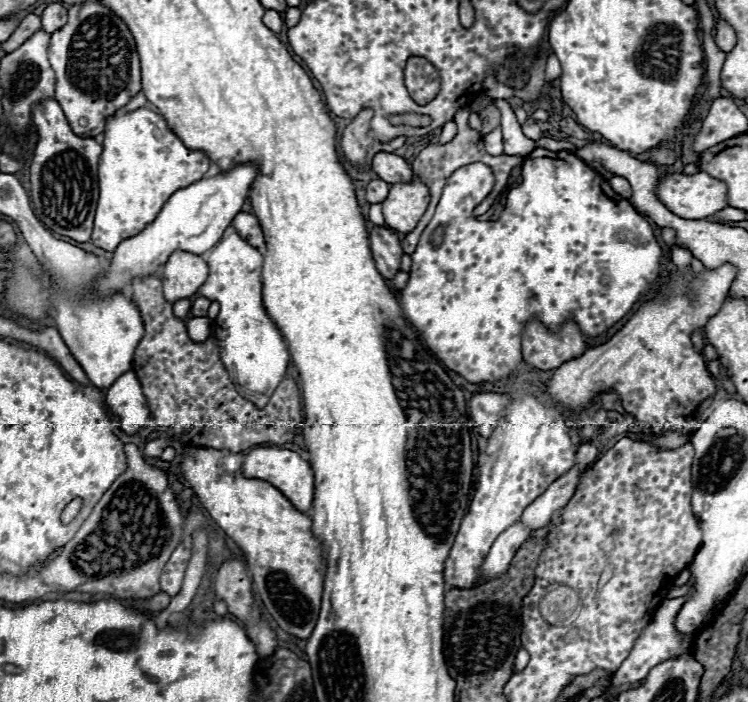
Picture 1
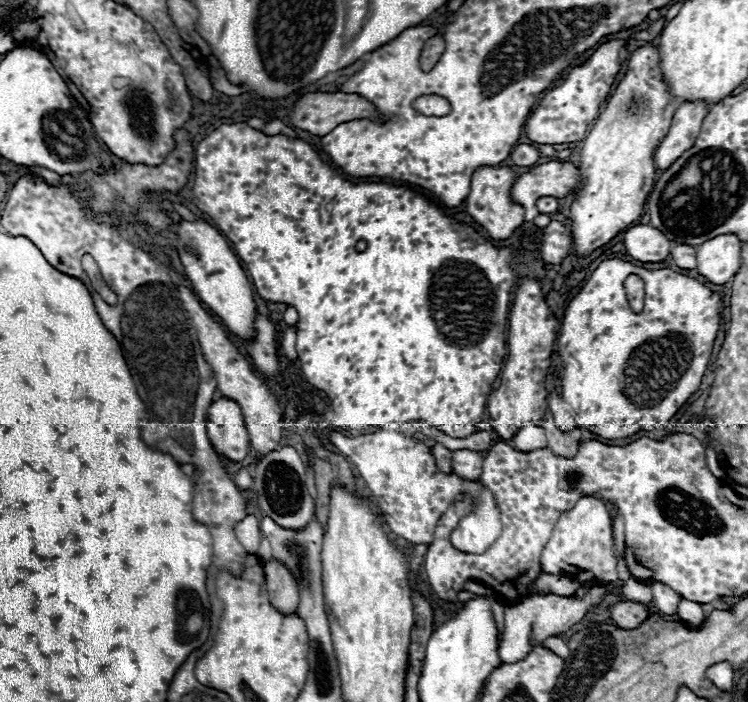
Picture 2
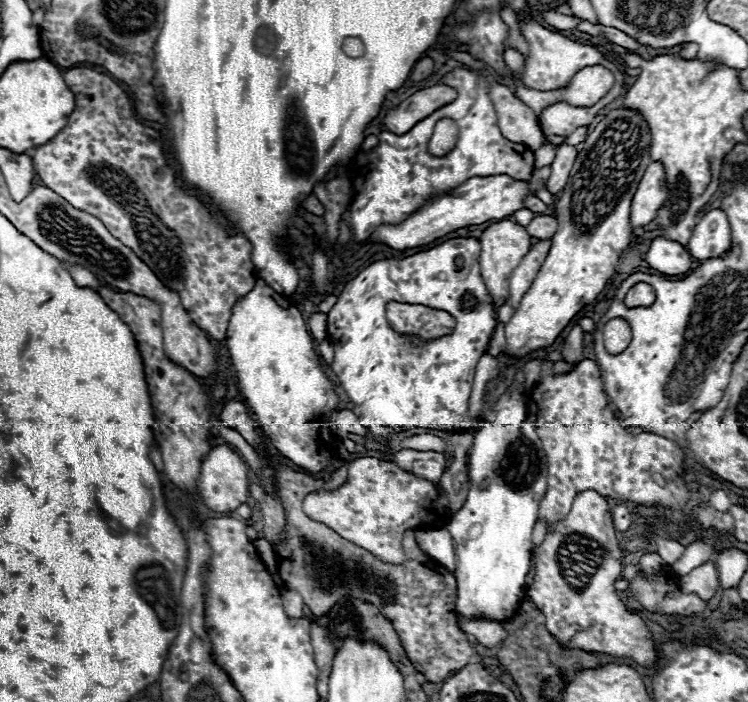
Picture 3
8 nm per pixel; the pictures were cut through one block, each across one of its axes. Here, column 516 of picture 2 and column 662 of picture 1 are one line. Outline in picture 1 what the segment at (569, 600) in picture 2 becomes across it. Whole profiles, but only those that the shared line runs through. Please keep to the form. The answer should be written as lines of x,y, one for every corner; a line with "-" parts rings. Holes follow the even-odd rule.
690,588
686,596
674,598
674,600
664,600
664,602
658,606
658,610
654,612
650,624
648,624
648,626
642,630
642,634
638,636
638,640
636,640
636,644
634,644
630,656
628,656
628,658
620,664
620,668
614,672
614,676
612,676
612,686
630,684
630,682
640,682
642,678
646,678
646,674
650,672
650,668
654,668
656,664
660,664
660,662
664,662
664,660
670,660
670,658
676,658
676,656
680,656
680,654
690,652
690,646
686,646
686,644
680,640
680,634
678,634
678,630
674,628
674,618
676,618
676,614
680,612
682,604
684,604
692,594
694,594
694,588

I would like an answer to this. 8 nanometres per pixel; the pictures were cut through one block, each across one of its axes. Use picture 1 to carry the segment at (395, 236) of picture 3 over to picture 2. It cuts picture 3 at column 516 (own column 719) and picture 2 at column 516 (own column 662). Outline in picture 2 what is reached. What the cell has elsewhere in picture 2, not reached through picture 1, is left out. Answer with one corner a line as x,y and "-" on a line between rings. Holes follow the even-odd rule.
546,162
530,172
518,176
512,184
510,196
516,204
524,208
525,220
532,222
539,214
535,213
536,200
540,196
554,196
554,198
564,198
566,194
574,192
578,188
578,168
570,162

